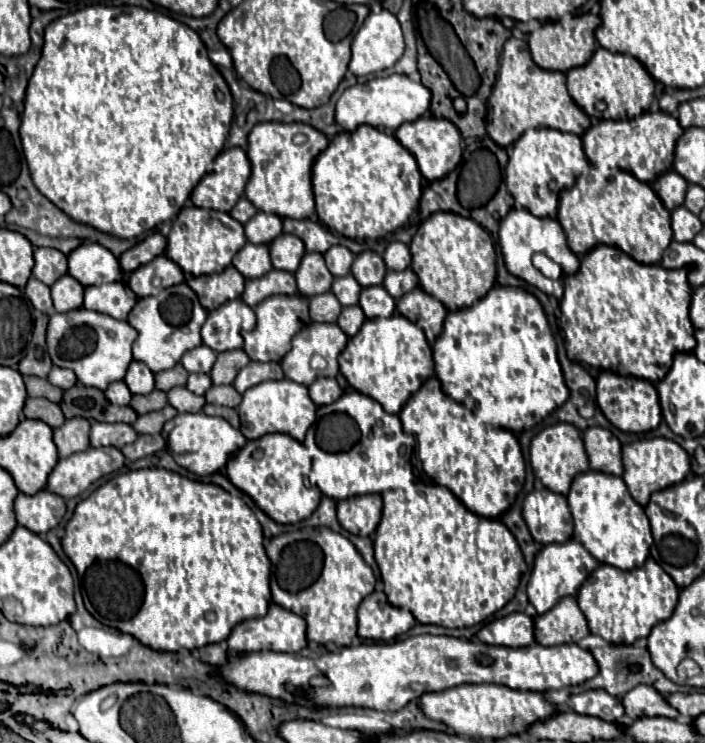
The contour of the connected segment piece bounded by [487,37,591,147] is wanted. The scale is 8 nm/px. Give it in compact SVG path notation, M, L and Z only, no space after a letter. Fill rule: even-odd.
M515 37L507 39L503 47L499 59L499 73L489 97L489 105L491 105L491 113L489 113L487 133L501 147L509 147L521 137L525 129L531 127L551 127L551 129L583 135L591 125L589 115L567 93L565 73L545 71L537 67L535 61L531 59L527 41Z

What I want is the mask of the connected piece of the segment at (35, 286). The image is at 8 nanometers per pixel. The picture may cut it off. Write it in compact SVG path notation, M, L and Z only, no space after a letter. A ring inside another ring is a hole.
M31 277L25 285L25 295L29 297L29 301L33 303L35 309L43 311L43 313L51 313L53 311L53 301L51 301L51 289L41 283L39 279Z

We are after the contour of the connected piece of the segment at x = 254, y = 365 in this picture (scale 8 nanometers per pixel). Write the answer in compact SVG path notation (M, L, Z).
M251 361L247 363L235 377L235 389L239 393L245 393L249 387L267 381L267 379L281 379L281 367L277 363L261 363L261 361Z

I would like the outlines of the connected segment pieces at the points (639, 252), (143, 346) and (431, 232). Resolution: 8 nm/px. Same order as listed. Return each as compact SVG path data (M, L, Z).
M621 169L605 173L605 181L599 181L595 175L591 175L591 177L581 175L571 189L565 189L559 195L557 219L563 227L563 231L567 235L567 243L575 255L583 255L593 245L603 243L603 245L619 247L621 251L625 251L629 257L633 257L639 263L657 263L657 261L661 261L663 251L667 249L667 245L673 239L670 211L665 209L665 205L659 201L659 197L653 193L653 189L647 183L639 181L637 177L633 177L631 173L621 171Z
M187 283L163 289L155 297L143 297L129 313L129 325L135 327L137 339L133 341L133 359L143 361L153 373L171 369L181 361L181 355L201 345L199 329L207 319L207 309L199 303L195 291Z
M439 211L421 223L411 241L413 265L423 291L437 297L449 311L463 309L481 299L495 283L495 247L491 235L473 219Z

